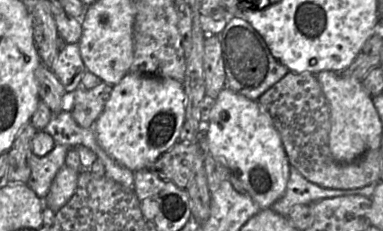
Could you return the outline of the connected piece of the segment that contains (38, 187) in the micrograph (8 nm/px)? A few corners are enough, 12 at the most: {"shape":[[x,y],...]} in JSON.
{"shape":[[71,146],[32,155],[27,185],[44,200]]}

